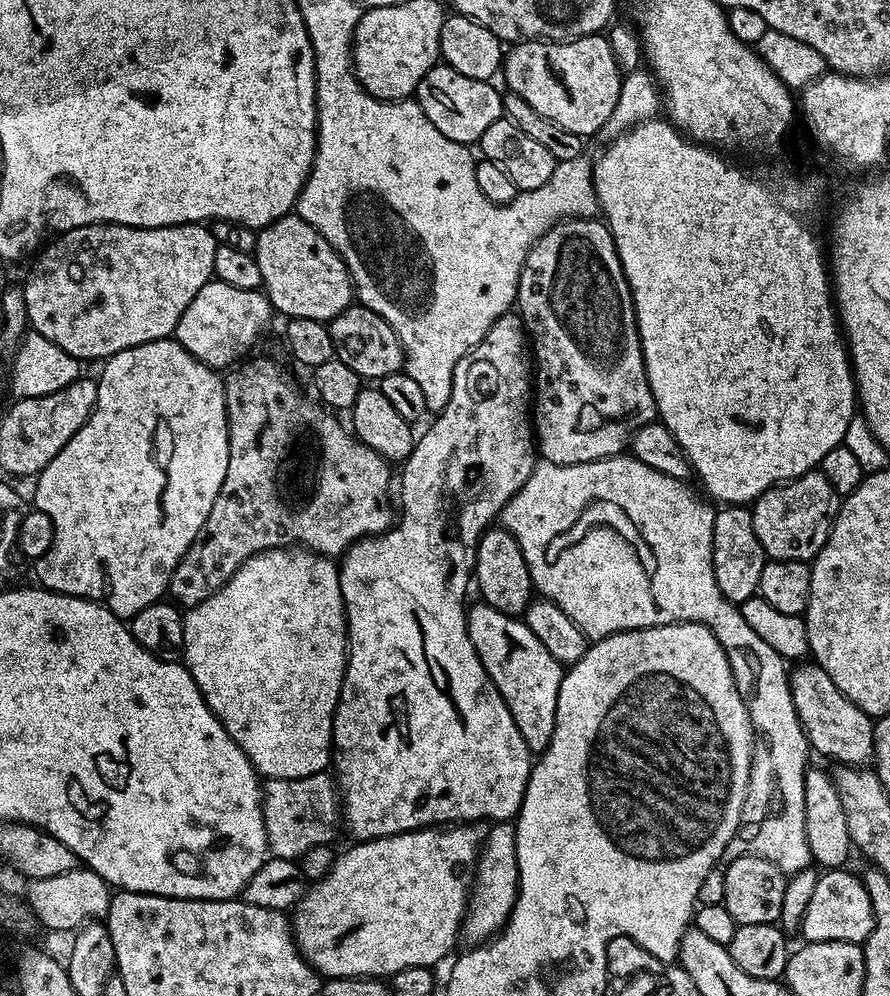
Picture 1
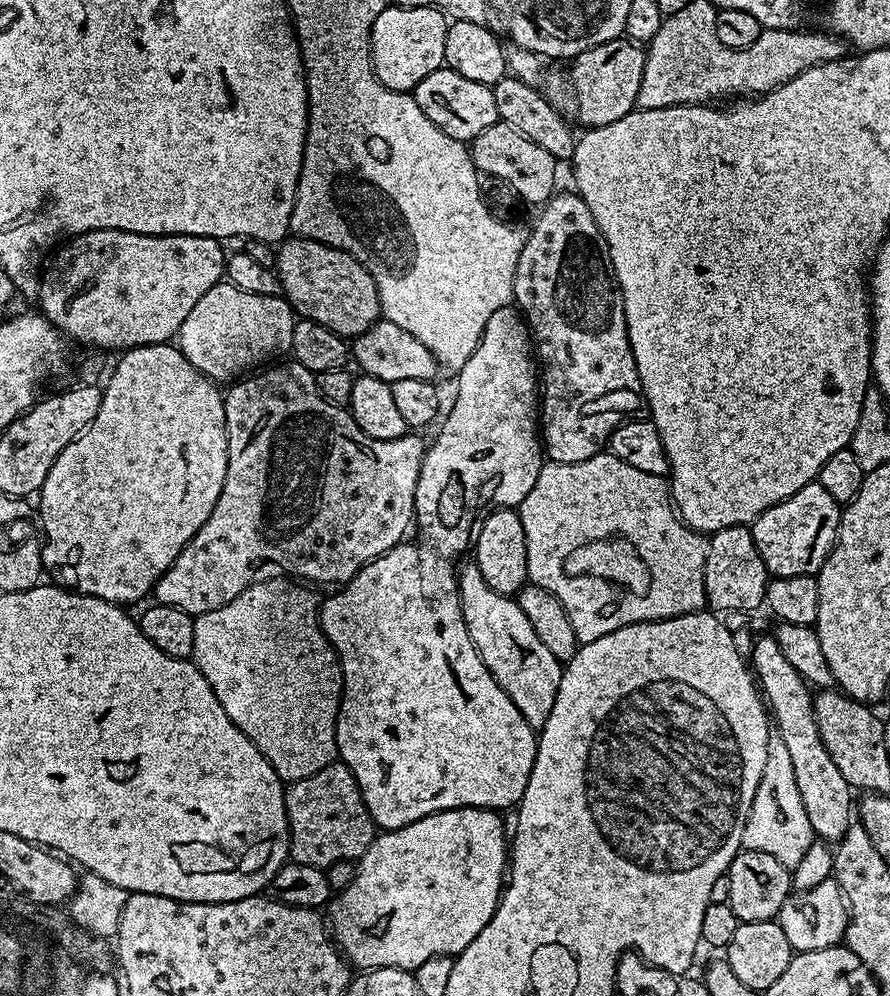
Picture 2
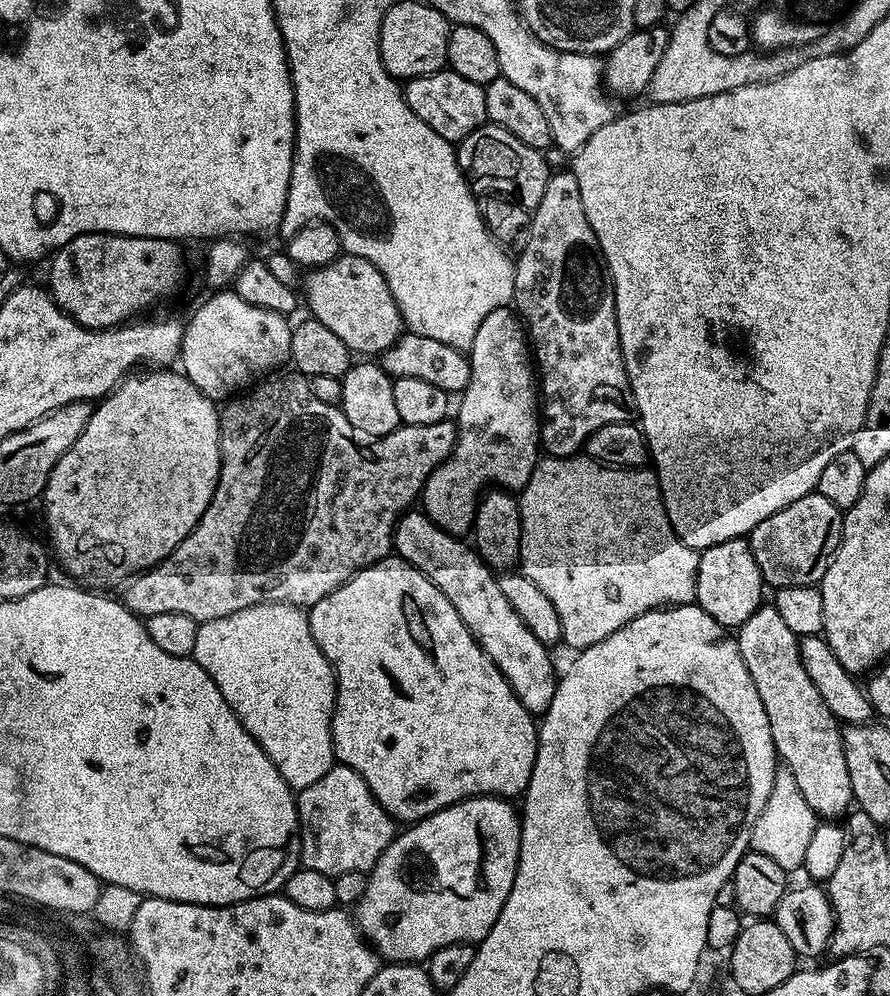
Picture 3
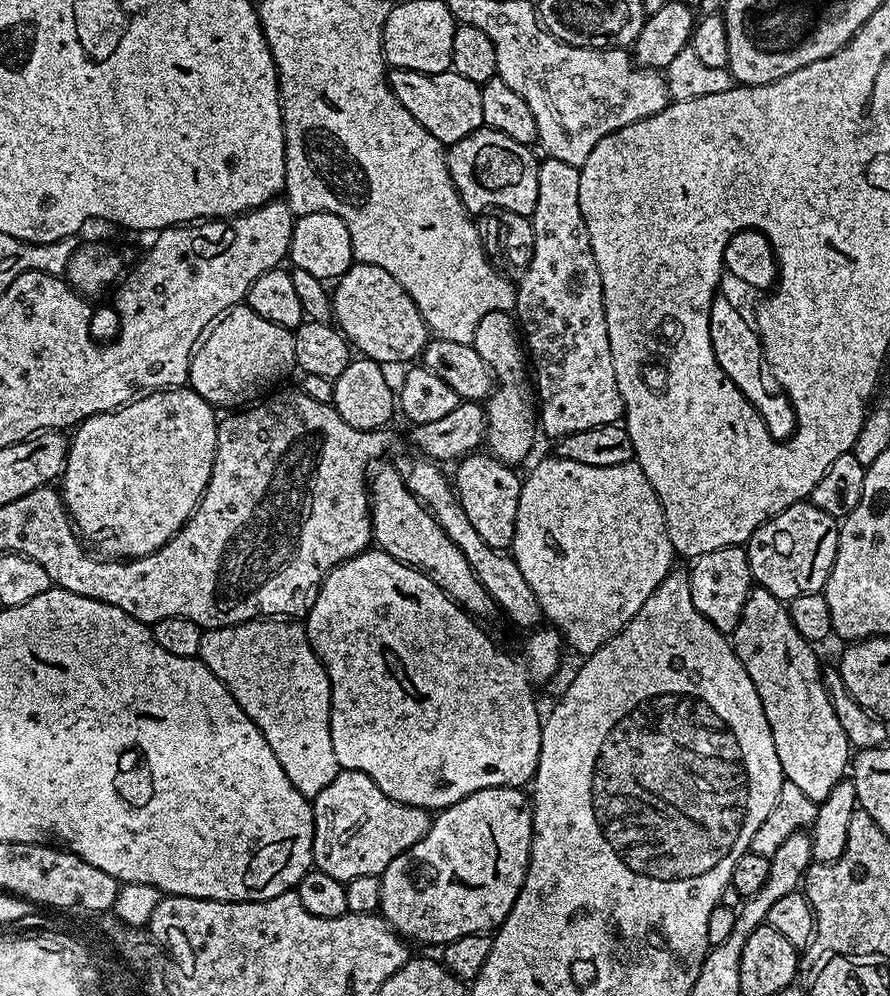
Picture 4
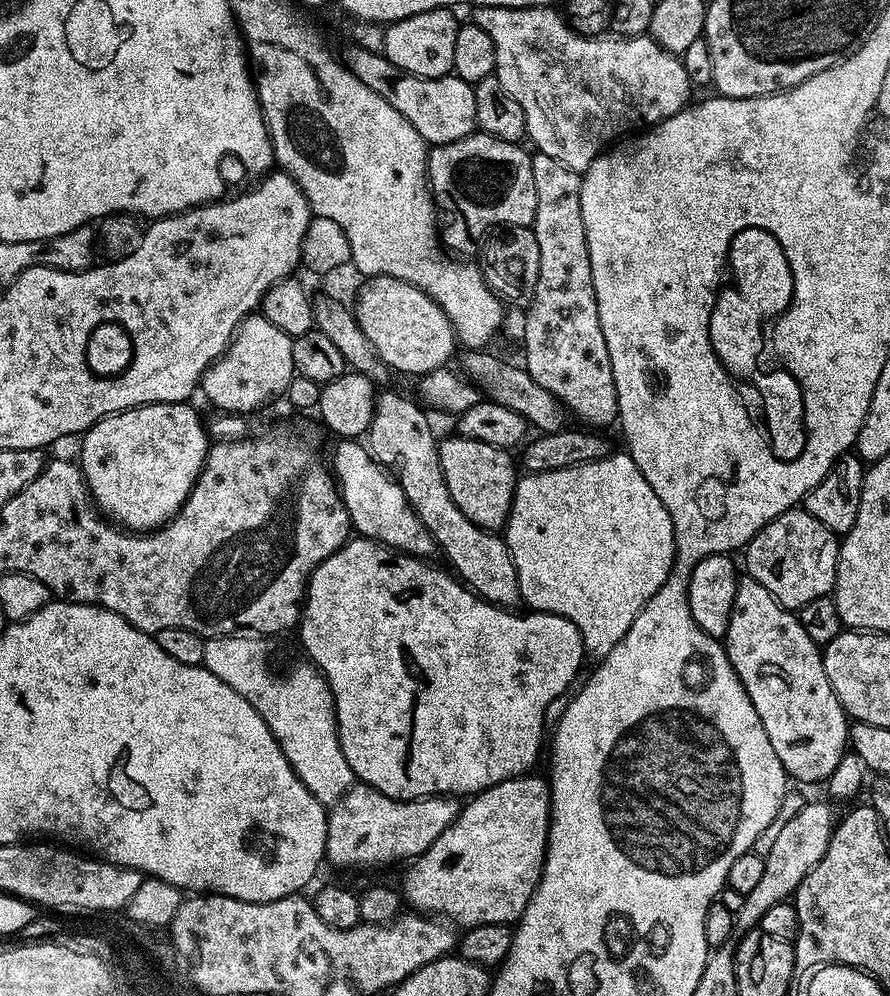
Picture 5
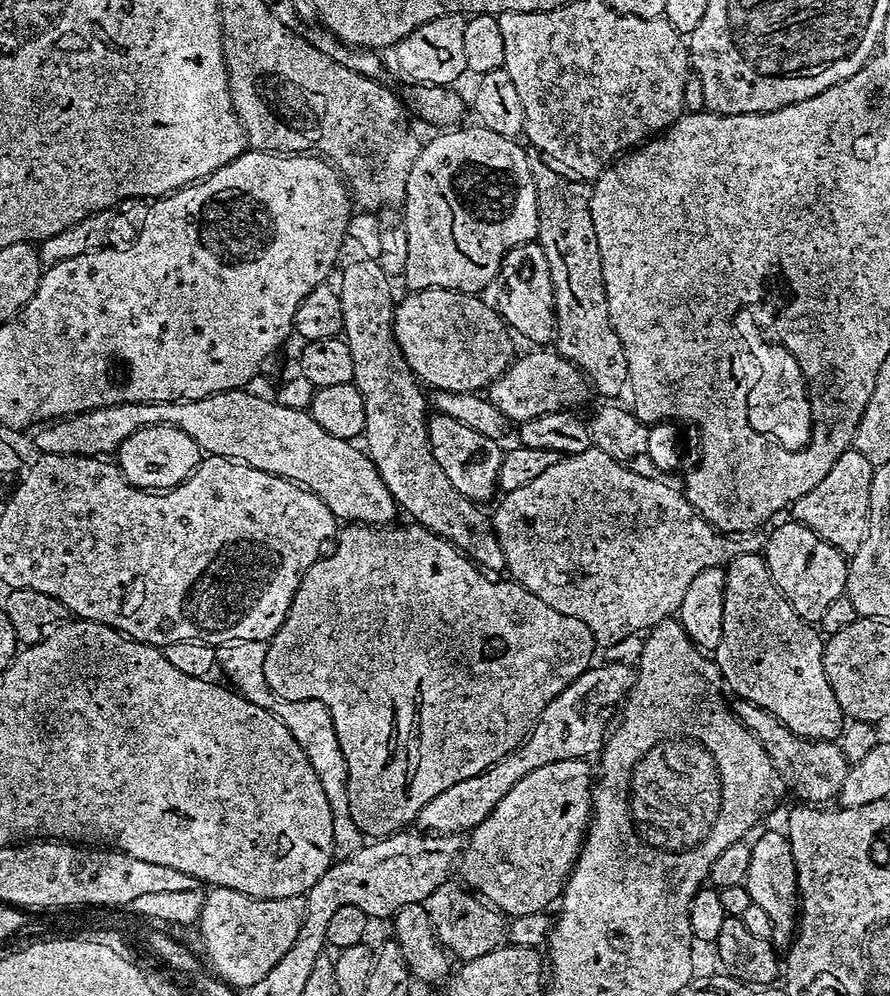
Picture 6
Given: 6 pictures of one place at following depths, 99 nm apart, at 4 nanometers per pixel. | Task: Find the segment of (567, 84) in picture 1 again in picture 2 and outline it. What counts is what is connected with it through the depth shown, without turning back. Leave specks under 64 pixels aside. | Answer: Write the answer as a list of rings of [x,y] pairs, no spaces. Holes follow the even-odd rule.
[[[627,38],[602,42],[582,54],[570,64],[572,92],[576,95],[576,116],[588,128],[618,122],[627,112],[636,108],[638,86],[642,82],[645,49]]]

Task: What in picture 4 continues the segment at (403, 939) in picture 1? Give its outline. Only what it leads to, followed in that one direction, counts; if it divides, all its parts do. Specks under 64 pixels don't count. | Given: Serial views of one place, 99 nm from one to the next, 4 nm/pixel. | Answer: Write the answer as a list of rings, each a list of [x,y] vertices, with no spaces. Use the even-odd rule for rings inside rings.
[[[487,788],[462,798],[457,804],[437,811],[432,821],[432,829],[421,840],[414,842],[414,846],[410,846],[410,850],[398,854],[398,858],[394,858],[390,862],[390,866],[386,866],[386,870],[380,876],[382,894],[380,895],[379,915],[383,916],[384,921],[390,925],[393,932],[403,936],[405,941],[417,940],[420,944],[443,946],[454,942],[454,938],[462,938],[466,934],[491,933],[499,928],[502,921],[510,914],[510,910],[522,890],[528,869],[532,837],[532,802],[529,793],[524,788]]]

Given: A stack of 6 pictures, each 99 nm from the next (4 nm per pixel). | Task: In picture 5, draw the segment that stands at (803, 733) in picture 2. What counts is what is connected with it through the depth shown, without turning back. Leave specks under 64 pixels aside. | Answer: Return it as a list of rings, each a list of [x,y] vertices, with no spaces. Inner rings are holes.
[[[741,579],[722,643],[784,771],[804,784],[827,781],[849,747],[850,717],[826,678],[821,649],[802,630],[799,615],[783,608],[757,580]]]

